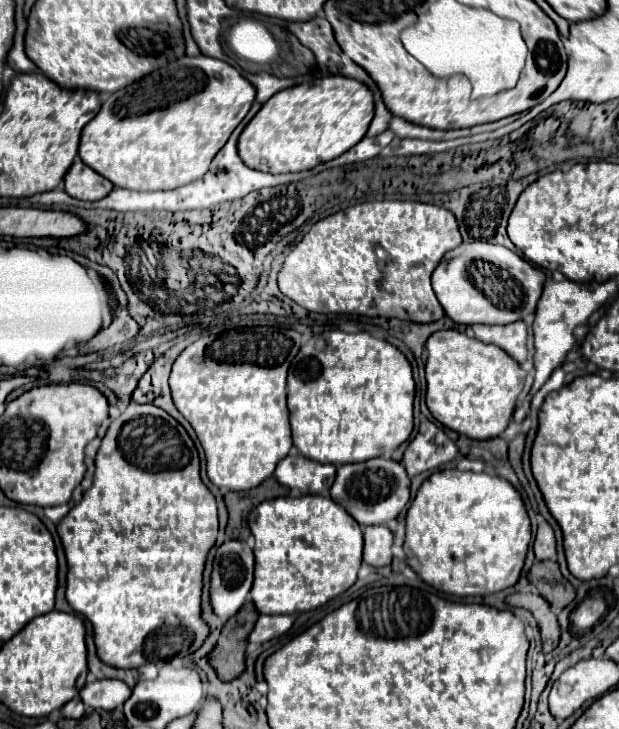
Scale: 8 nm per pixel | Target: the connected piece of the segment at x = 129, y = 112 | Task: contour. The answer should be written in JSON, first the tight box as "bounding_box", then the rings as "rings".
{"bounding_box":[80,55,256,191],"rings":[[[206,55],[170,61],[140,81],[108,95],[100,113],[84,127],[80,137],[80,159],[116,187],[136,191],[160,191],[188,185],[206,175],[212,159],[224,147],[232,131],[248,115],[256,101],[254,85],[230,63]]]}

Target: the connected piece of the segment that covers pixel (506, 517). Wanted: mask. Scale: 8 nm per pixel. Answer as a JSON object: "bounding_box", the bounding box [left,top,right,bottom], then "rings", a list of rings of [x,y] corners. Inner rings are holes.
{"bounding_box":[404,469,532,595],"rings":[[[444,469],[422,483],[408,507],[404,553],[418,577],[442,593],[488,595],[520,579],[530,537],[532,525],[524,501],[510,481],[488,473]]]}

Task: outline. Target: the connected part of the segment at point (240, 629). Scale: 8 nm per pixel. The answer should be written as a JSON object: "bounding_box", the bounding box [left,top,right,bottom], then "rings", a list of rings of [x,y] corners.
{"bounding_box":[210,599,260,681],"rings":[[[246,599],[244,607],[236,615],[232,615],[232,619],[224,623],[218,645],[210,653],[210,663],[214,665],[222,681],[232,681],[244,673],[246,643],[248,643],[248,635],[252,633],[258,617],[260,613],[256,611],[254,603]]]}

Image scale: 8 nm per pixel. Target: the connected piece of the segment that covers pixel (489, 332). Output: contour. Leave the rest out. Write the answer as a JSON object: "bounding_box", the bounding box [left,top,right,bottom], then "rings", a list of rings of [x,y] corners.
{"bounding_box":[472,321,528,363],"rings":[[[514,321],[508,325],[472,325],[472,331],[476,339],[498,345],[518,363],[528,359],[528,327],[524,321]]]}

